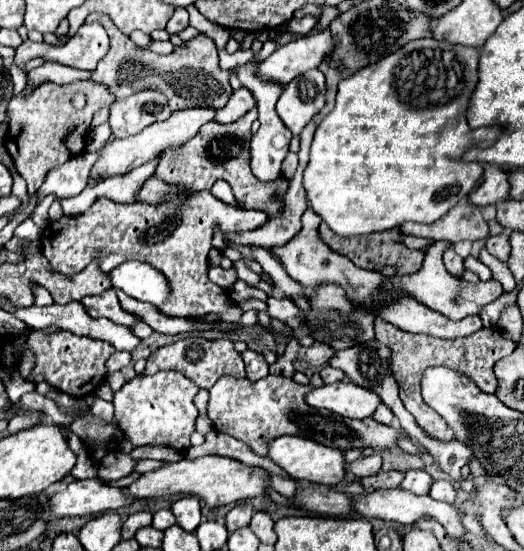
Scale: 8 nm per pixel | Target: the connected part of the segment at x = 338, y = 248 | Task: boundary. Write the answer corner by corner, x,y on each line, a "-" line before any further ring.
326,223
320,225
320,239
336,253
348,257
356,267
362,269
376,269
376,267
386,267
386,265
394,265
398,267
398,275
408,275
420,269
422,261
424,261
424,253
422,251
412,251
408,247
404,247
398,239
400,239
400,231
392,229
392,231
384,231
384,233
376,233
376,235
362,235
362,237
340,237
336,233
330,231
330,227

